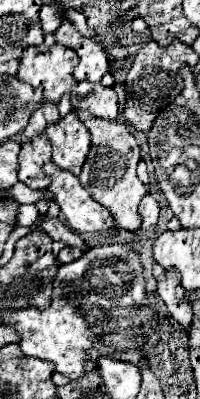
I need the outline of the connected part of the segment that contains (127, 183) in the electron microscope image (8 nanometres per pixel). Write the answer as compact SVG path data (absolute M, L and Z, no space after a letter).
M78 111L78 115L92 135L92 147L78 179L82 187L90 191L90 197L110 211L114 225L118 229L136 231L140 227L138 203L146 195L144 183L136 177L136 165L140 161L140 147L136 139L132 137L132 133L128 131L128 127L120 119L112 123L104 123L102 119L92 119L92 115L84 115L82 111Z

